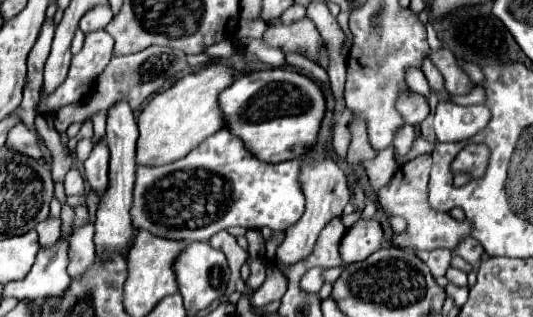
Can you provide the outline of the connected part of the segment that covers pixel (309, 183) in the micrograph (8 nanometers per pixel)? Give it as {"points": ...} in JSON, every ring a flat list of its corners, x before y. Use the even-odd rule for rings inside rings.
{"points":[[315,148,301,156,299,184,301,184,301,190,303,190,303,194,307,198,307,208,305,208,305,214,299,218,299,222,295,222,293,226,289,226,285,230,285,240,277,248,277,260,275,260,275,264,281,270,285,266,295,264,297,260,309,256,311,250,313,250,313,244,315,244,315,240,319,236,319,232,323,230,323,226,331,218,339,216,343,212,343,208,347,206,347,202,351,200,351,190,349,190,347,178,343,174,343,170,337,166,335,158,331,154,327,154,327,158,319,158,319,152]]}

